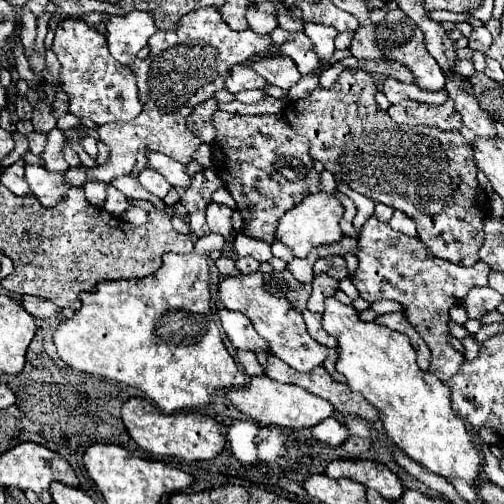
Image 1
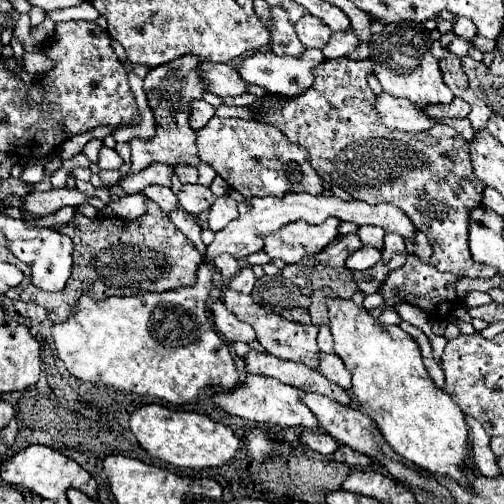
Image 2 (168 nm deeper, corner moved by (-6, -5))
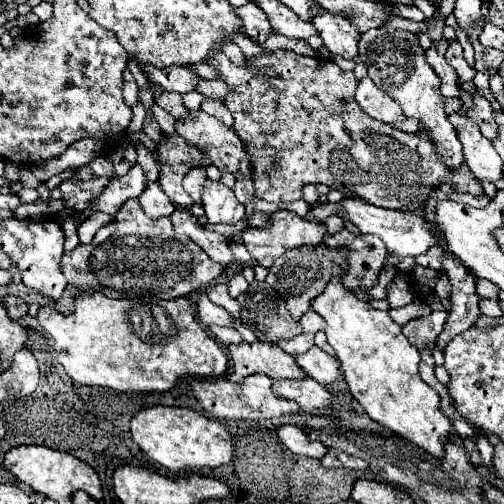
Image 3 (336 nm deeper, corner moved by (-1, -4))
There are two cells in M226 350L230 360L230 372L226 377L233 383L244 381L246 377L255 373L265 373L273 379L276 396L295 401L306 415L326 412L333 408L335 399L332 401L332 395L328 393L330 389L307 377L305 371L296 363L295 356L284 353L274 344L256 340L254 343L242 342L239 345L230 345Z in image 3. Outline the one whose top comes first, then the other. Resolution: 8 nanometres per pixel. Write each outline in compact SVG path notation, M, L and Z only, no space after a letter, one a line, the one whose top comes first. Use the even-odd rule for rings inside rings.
M256 340L254 343L242 342L239 345L230 345L226 348L230 360L230 372L226 377L233 383L244 381L249 375L265 373L273 380L293 380L303 382L306 380L305 371L298 366L295 356L286 354L274 344Z
M307 376L303 382L273 380L273 390L276 396L295 401L306 415L326 412L332 409L335 403L335 399L332 401L332 395L328 393L328 387Z

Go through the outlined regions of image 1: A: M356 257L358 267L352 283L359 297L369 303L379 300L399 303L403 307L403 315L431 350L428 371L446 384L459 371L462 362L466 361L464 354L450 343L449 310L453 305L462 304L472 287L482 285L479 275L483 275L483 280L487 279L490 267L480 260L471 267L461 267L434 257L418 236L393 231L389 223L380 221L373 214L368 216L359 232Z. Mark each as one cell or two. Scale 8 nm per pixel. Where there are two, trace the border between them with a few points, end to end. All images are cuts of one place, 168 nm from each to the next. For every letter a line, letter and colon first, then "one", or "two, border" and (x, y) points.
A: one

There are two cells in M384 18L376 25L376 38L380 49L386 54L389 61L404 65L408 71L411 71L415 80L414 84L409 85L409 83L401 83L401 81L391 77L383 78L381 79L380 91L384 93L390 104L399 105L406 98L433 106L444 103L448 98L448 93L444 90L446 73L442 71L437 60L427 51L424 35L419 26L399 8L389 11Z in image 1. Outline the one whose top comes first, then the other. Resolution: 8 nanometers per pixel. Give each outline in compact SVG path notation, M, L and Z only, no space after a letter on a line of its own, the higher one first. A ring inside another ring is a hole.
M394 9L386 13L385 19L376 25L376 38L380 49L391 62L404 65L411 71L415 80L414 84L428 92L444 90L446 73L439 67L437 60L431 56L425 46L424 35L413 19L407 17L401 9Z
M391 77L381 79L380 91L384 93L390 104L396 105L408 98L409 100L415 100L415 102L437 106L440 103L444 103L448 98L446 90L428 92L420 89L416 84L401 83L401 81Z

